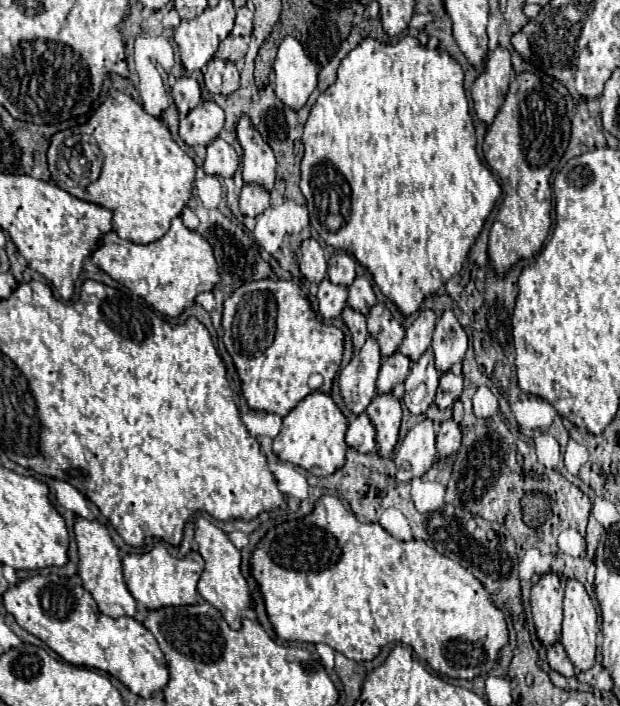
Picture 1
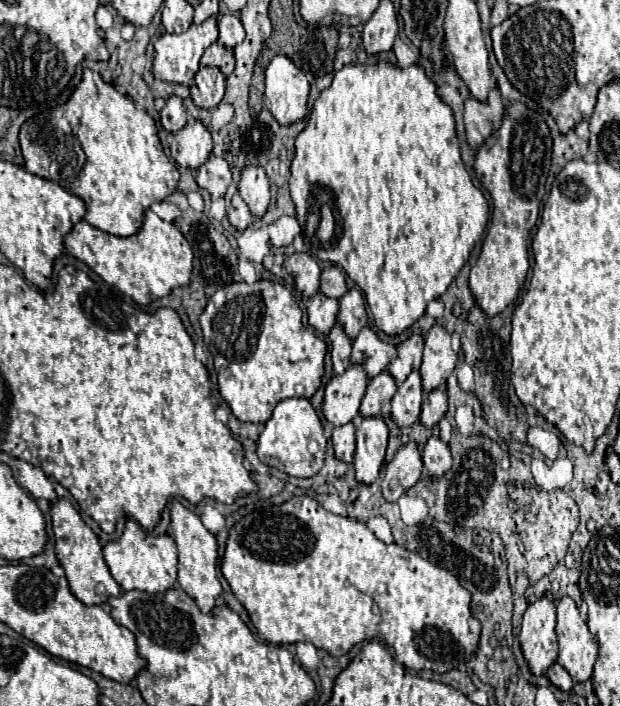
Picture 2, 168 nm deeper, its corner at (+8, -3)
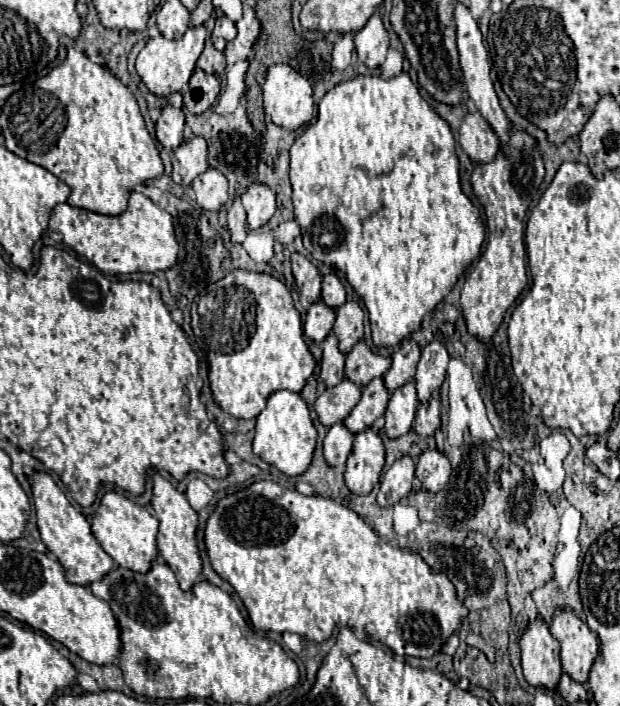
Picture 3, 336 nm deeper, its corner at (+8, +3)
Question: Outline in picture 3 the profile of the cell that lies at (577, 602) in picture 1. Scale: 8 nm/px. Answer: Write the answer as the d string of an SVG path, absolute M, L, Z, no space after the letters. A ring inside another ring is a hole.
M570 608L554 612L550 632L562 646L562 670L572 680L586 682L598 656L596 634L592 634L590 628Z

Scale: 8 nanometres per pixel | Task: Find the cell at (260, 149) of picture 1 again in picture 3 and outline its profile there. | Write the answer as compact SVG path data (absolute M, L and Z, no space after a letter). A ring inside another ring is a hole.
M262 182L248 184L246 192L242 194L242 204L248 214L248 228L250 230L264 226L272 218L272 214L276 212L274 192Z

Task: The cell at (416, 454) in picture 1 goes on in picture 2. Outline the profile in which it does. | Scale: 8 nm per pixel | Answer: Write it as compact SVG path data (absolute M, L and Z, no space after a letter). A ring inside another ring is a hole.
M416 444L402 446L394 460L386 464L386 474L382 478L382 494L388 502L396 502L406 490L410 490L422 476L422 458Z

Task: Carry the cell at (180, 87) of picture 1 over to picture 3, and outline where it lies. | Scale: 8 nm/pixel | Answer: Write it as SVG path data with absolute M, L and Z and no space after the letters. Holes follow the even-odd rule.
M174 106L162 108L162 114L156 122L156 138L166 148L176 148L182 142L184 130L184 112Z

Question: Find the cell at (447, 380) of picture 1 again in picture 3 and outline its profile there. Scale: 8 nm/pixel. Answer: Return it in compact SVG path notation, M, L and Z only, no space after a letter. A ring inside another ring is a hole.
M432 394L430 400L420 404L420 408L416 412L414 430L420 436L432 436L438 426L440 426L440 398L438 398L438 394Z

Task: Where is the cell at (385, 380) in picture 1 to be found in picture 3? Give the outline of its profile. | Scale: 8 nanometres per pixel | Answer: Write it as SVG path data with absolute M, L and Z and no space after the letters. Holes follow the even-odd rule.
M374 378L370 384L366 384L362 388L360 402L352 408L350 416L344 420L344 424L348 426L348 430L352 430L354 434L358 434L360 430L372 426L374 420L384 414L388 398L390 398L390 392L384 386L382 378Z

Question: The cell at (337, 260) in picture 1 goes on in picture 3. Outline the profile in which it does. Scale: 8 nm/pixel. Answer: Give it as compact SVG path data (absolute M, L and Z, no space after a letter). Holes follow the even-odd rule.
M330 272L322 278L322 300L328 302L328 306L332 306L332 308L342 306L346 302L344 284L334 272Z

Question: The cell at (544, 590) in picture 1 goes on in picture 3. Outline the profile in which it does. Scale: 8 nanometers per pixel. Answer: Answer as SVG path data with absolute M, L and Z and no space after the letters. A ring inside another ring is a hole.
M540 616L526 626L520 638L520 650L528 684L554 690L562 674L560 642L552 636L548 624Z

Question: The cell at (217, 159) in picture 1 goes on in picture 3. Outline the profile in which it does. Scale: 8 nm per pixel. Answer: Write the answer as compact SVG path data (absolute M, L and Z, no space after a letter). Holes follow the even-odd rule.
M208 168L196 176L192 180L192 190L196 194L196 202L204 210L218 212L228 200L228 180L218 168Z

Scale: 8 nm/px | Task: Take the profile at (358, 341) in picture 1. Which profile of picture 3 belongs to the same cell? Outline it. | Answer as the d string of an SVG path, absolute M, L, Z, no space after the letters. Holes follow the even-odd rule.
M330 332L322 342L322 364L320 364L320 382L326 386L336 386L344 378L344 354L338 350L338 336Z

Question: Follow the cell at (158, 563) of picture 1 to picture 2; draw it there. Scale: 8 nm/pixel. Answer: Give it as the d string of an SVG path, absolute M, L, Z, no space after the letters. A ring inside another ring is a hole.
M130 518L124 524L122 536L114 542L106 542L104 560L122 590L166 592L176 584L178 552L176 552L174 540L168 534L150 536L150 534L146 534L146 530L138 522L130 520Z

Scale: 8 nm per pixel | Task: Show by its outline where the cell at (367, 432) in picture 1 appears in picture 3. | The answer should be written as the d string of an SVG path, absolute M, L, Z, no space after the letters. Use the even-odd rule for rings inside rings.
M334 424L326 438L324 438L324 458L330 466L336 468L344 468L348 454L352 452L352 444L354 444L354 434L342 424Z

